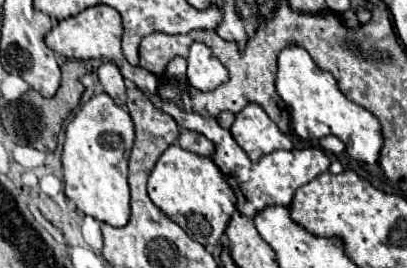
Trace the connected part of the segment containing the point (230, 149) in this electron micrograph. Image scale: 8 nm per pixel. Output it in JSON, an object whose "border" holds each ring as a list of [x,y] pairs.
{"border":[[[148,95],[150,101],[158,107],[158,109],[164,109],[166,113],[170,113],[176,123],[182,127],[182,129],[190,129],[190,131],[196,131],[196,133],[202,133],[206,135],[214,145],[216,145],[216,153],[214,153],[214,163],[218,165],[218,169],[224,173],[226,181],[232,185],[234,193],[238,195],[238,211],[244,213],[246,217],[254,217],[258,209],[264,209],[268,205],[290,205],[292,201],[292,195],[298,187],[310,183],[312,179],[316,179],[318,175],[326,173],[328,167],[330,167],[330,157],[322,151],[322,149],[314,149],[314,147],[308,147],[308,149],[294,149],[294,151],[274,151],[270,155],[264,155],[258,163],[250,161],[246,157],[246,153],[236,145],[236,141],[232,139],[230,131],[228,129],[222,129],[218,125],[218,121],[214,117],[202,117],[198,113],[186,113],[182,111],[178,105],[172,105],[172,103],[164,103],[158,99],[158,95]]]}

